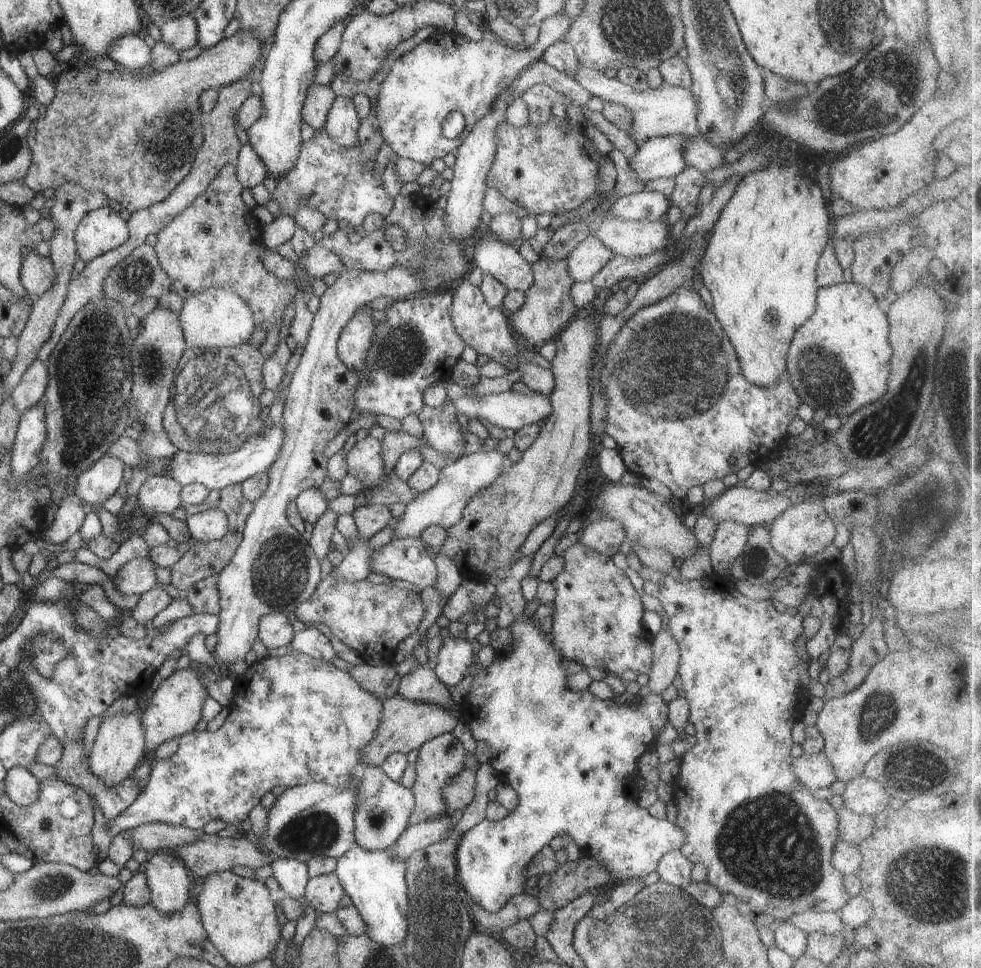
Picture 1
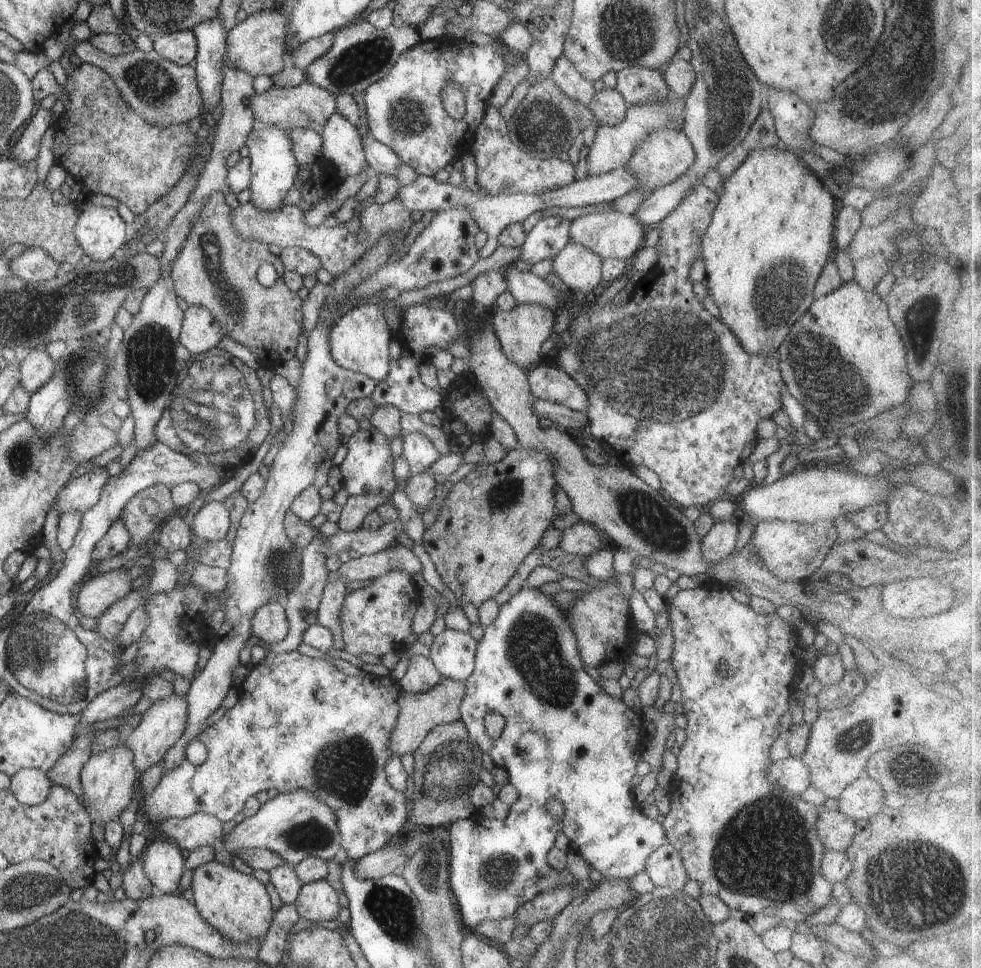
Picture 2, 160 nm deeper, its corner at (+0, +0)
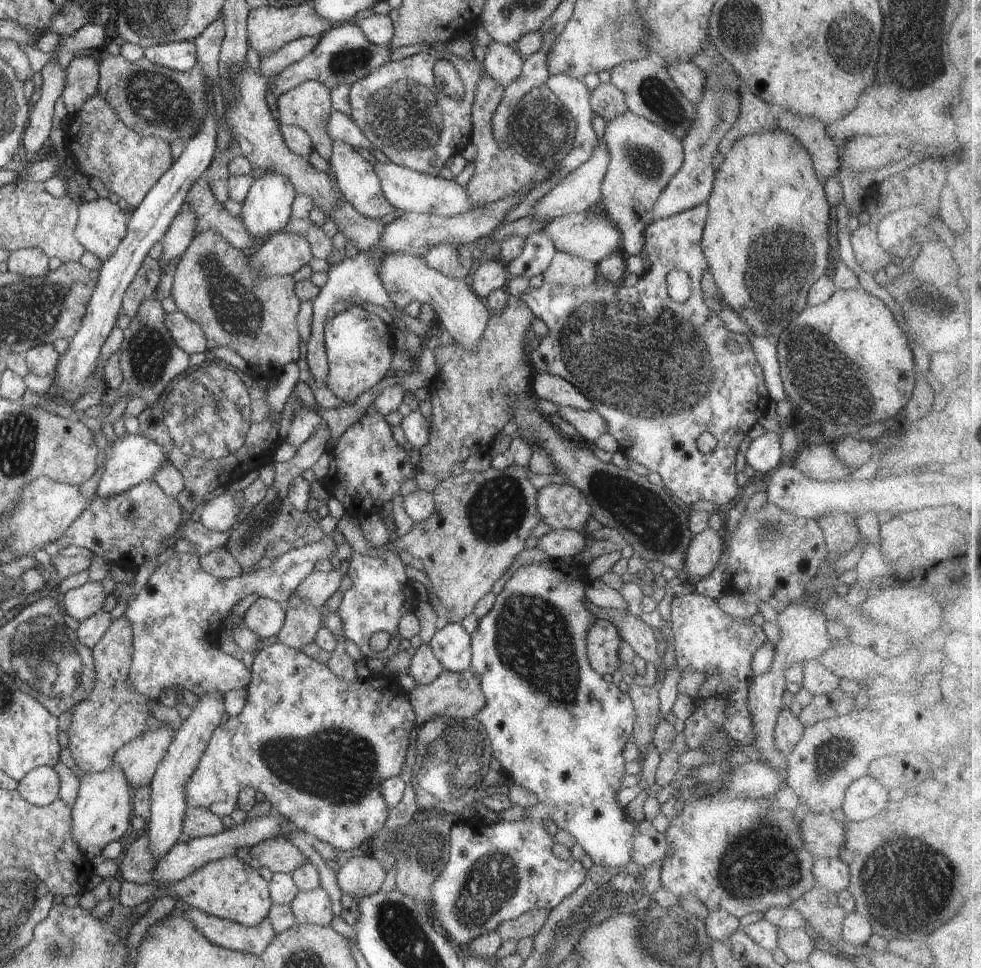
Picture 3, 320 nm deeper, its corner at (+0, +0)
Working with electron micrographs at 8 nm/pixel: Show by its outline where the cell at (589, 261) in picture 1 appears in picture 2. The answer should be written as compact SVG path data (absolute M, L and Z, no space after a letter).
M566 244L552 262L552 272L570 288L589 295L602 280L604 258L582 244Z

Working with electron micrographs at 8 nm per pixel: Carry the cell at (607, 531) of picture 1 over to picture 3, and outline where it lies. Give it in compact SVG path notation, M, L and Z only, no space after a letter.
M568 529L551 530L538 539L535 548L546 553L554 561L575 557L585 548L586 535L587 533L582 534Z

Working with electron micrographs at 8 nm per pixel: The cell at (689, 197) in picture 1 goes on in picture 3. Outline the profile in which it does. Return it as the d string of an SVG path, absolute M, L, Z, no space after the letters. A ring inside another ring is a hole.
M706 203L696 205L687 211L669 216L665 219L653 220L648 226L643 229L643 254L650 258L652 266L649 270L644 270L640 276L640 280L634 286L623 286L625 279L623 278L621 284L610 282L594 282L587 287L569 287L568 285L549 285L543 283L540 288L526 289L524 295L520 297L527 305L533 314L540 318L546 326L548 326L547 337L543 338L539 346L528 350L529 364L533 370L533 374L550 373L551 375L559 376L567 380L575 386L580 392L584 393L594 403L594 410L598 411L607 422L607 432L612 434L618 441L620 450L629 456L634 462L646 466L651 472L658 472L663 482L662 486L671 493L674 497L680 498L684 504L689 507L698 500L710 500L714 502L716 508L728 504L733 498L738 496L738 484L736 483L736 468L734 461L736 452L740 448L740 443L749 430L758 422L760 416L767 413L767 406L770 404L772 398L765 383L764 373L760 364L755 359L755 354L748 340L747 336L740 333L732 332L724 326L724 321L716 311L712 311L707 305L700 289L700 282L702 282L702 275L709 270L709 264L705 254L702 250L702 235L705 227L705 222L708 216L708 207ZM672 270L682 270L692 278L692 296L686 302L674 302L668 296L668 283L666 276ZM726 340L735 340L742 347L738 354L728 351L726 347ZM702 433L712 433L716 439L716 446L714 450L709 453L703 453L697 447L697 440Z

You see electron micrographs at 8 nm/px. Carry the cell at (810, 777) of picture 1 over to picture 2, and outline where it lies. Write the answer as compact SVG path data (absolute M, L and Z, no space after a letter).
M790 755L779 761L772 761L767 770L771 785L783 788L793 795L800 795L810 787L810 771L801 758Z

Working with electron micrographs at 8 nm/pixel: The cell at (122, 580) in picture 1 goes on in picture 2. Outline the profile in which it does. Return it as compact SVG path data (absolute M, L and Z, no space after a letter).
M120 568L112 572L90 576L78 590L76 606L84 616L99 618L118 600L124 599L134 590L129 570Z

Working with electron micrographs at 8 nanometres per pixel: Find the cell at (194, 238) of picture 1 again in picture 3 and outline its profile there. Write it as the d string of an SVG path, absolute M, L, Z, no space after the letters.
M209 230L201 232L200 235L194 236L192 242L188 245L188 248L183 252L183 255L178 262L178 266L175 271L175 279L171 290L172 298L178 308L178 311L182 311L190 320L193 320L197 325L203 328L207 350L210 351L214 348L226 346L230 350L234 350L236 354L239 354L246 360L251 374L260 380L276 379L283 371L283 366L288 362L298 361L300 356L300 342L301 338L298 332L297 316L301 305L301 300L295 293L295 280L291 275L264 277L260 275L249 264L249 256L244 254L242 249L234 248L223 236L221 237L216 231Z

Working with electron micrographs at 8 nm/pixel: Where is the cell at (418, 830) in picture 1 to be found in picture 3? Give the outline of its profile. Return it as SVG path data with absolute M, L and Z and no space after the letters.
M366 854L351 858L336 873L338 888L352 898L369 897L377 893L384 882L386 872L381 862Z

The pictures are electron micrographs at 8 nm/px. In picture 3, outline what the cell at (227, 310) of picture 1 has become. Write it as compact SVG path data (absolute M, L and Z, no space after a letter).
M182 311L166 313L163 321L176 346L186 354L192 356L207 350L203 328L190 320Z

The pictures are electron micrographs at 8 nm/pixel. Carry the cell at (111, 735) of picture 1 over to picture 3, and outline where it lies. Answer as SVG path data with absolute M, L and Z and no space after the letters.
M115 762L103 773L85 774L79 784L76 800L71 806L72 836L88 862L101 854L110 842L120 840L130 828L132 816L132 792L130 782L120 765Z

